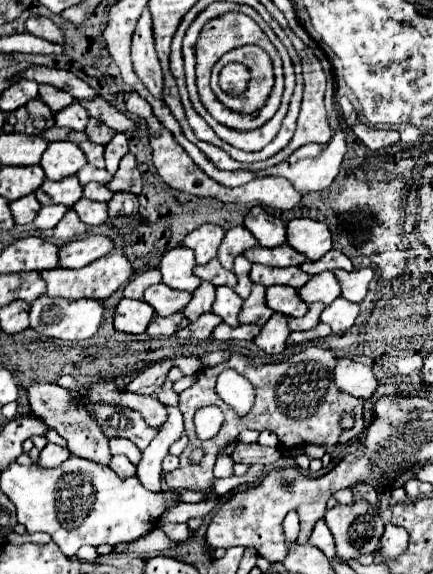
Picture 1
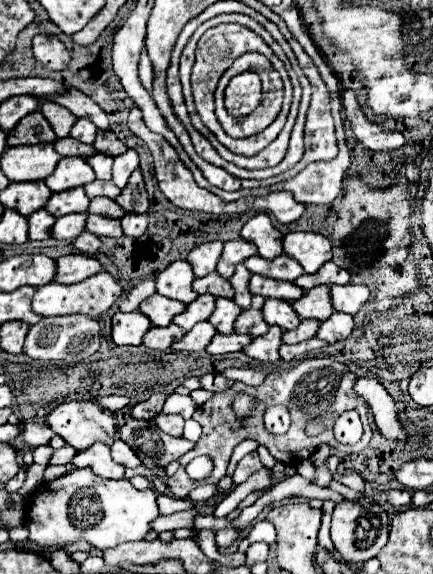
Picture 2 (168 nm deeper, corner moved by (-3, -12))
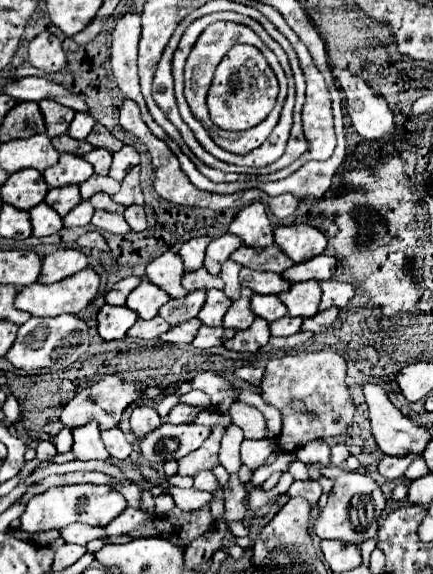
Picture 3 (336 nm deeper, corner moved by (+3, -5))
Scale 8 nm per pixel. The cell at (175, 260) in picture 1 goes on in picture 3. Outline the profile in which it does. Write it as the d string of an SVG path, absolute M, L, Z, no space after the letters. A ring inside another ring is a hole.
M167 251L147 265L147 279L153 285L167 291L173 299L181 299L181 297L187 295L187 291L181 285L183 275L185 275L183 261L177 253Z

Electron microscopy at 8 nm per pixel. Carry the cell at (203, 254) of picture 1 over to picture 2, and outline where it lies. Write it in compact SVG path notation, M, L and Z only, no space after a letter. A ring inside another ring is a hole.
M205 242L197 248L193 248L187 256L187 260L191 262L193 266L193 272L195 272L195 278L201 278L201 276L207 276L211 272L215 272L215 264L219 260L223 252L223 242Z

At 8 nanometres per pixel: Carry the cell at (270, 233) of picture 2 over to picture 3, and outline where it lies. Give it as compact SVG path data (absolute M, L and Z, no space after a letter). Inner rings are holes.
M251 203L241 209L229 225L229 233L237 235L247 247L263 249L273 245L273 225L261 203Z

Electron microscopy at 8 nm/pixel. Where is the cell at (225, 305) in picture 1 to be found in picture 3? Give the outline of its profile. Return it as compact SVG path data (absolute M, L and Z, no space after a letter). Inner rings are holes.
M211 289L211 291L207 291L207 301L205 301L205 305L203 305L203 309L197 317L207 327L221 327L223 317L225 317L229 307L231 307L229 297L225 297L225 293L219 291L219 289Z

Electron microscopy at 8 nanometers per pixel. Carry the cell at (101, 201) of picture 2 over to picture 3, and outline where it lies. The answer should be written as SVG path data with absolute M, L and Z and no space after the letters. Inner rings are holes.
M95 193L93 197L89 197L89 203L95 209L103 209L103 211L109 211L109 213L123 213L125 211L125 207L121 207L119 203L115 203L111 199L111 195L105 195L105 193Z

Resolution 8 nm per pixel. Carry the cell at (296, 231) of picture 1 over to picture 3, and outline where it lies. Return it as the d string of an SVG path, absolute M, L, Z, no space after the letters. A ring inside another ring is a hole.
M289 225L275 229L275 243L295 263L305 263L321 255L327 247L325 235L311 225Z

